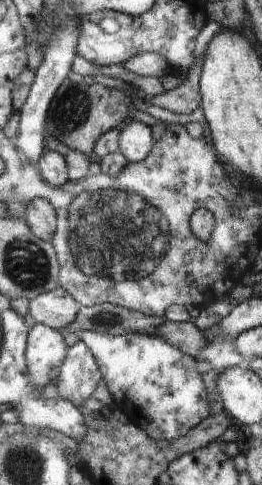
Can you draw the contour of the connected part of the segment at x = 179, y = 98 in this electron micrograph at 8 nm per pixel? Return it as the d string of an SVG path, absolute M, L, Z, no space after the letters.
M203 55L197 59L193 68L187 72L186 79L175 89L165 91L156 97L147 95L146 102L152 100L157 107L172 113L189 115L202 105L200 93L200 75L202 67Z

